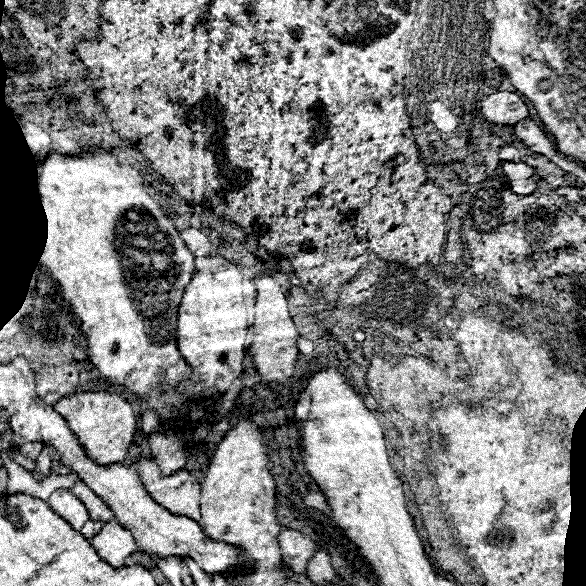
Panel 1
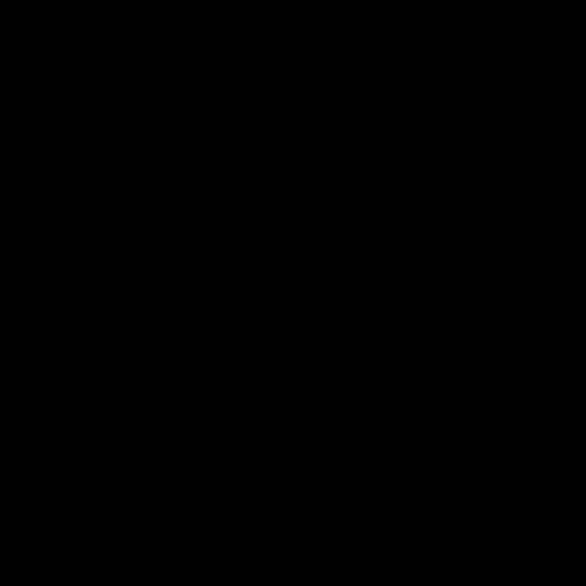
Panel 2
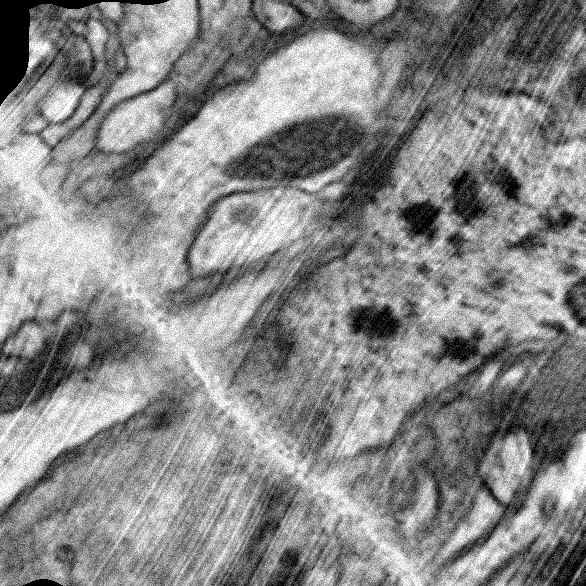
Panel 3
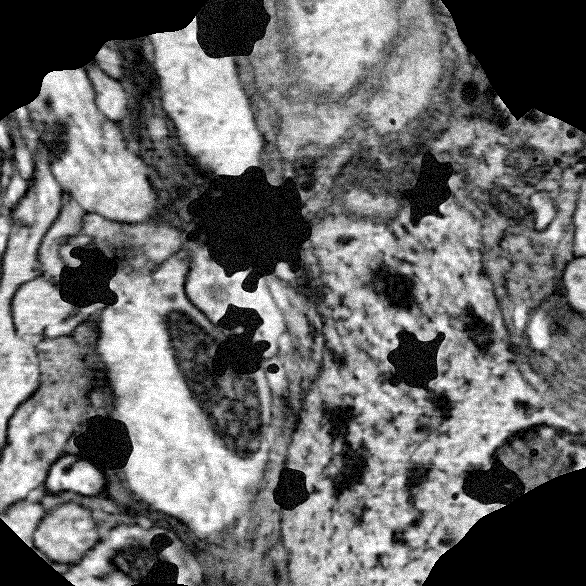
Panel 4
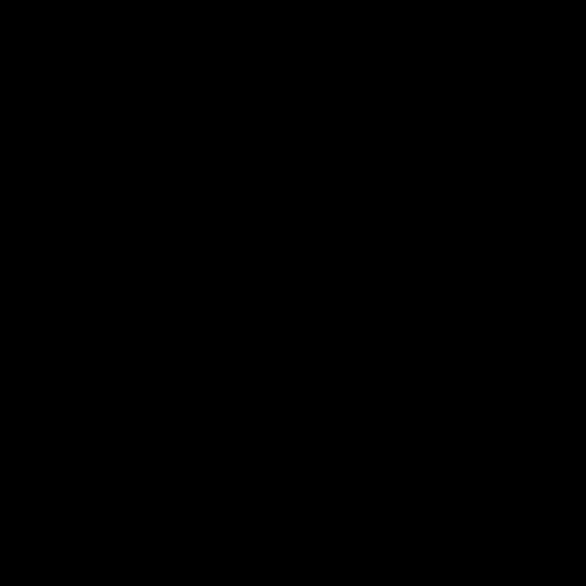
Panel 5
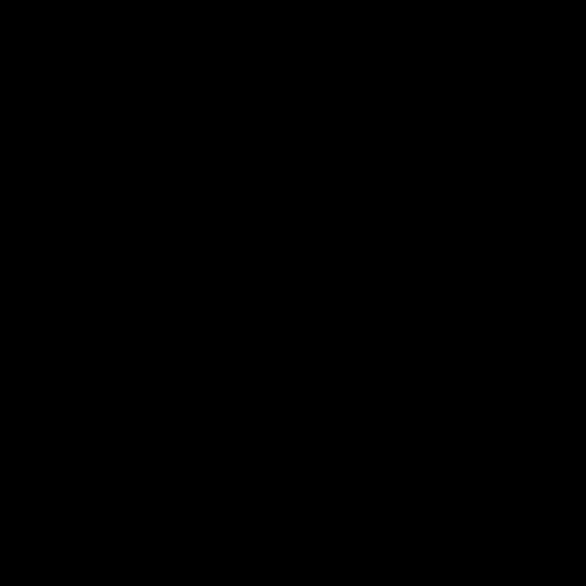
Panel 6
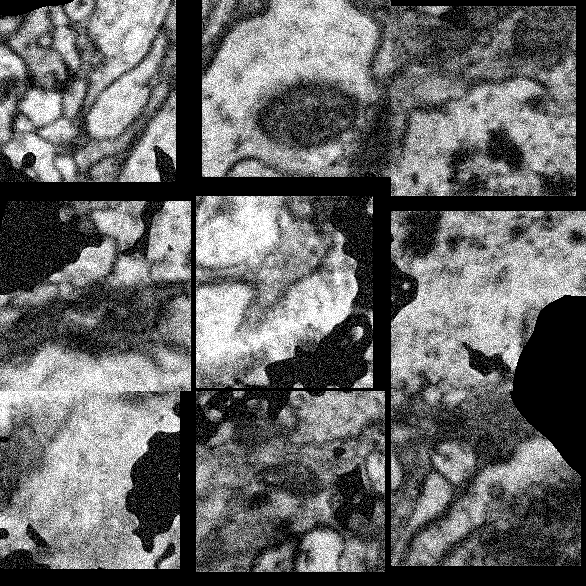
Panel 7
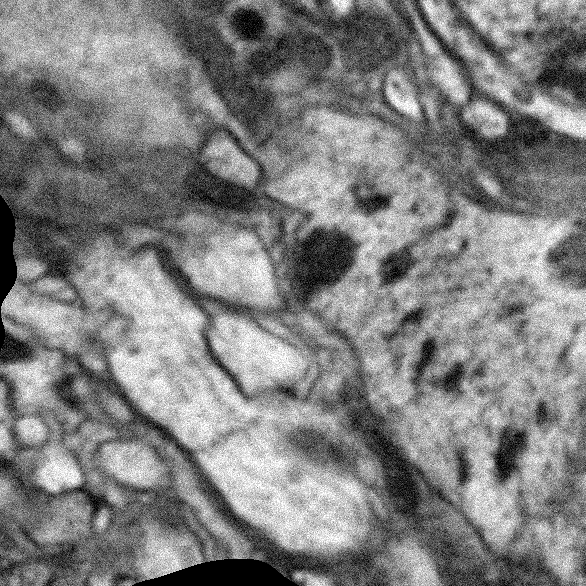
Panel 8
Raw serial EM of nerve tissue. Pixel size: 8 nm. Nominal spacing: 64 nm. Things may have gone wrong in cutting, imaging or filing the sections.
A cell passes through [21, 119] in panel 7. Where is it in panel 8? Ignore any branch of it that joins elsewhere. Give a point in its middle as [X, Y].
[25, 458]

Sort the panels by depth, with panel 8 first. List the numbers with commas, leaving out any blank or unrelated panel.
8, 7, 3, 4, 1

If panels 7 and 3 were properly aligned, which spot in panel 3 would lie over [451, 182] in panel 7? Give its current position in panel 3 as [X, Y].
[453, 200]

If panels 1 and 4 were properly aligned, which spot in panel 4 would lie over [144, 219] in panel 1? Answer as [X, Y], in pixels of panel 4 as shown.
[252, 440]

